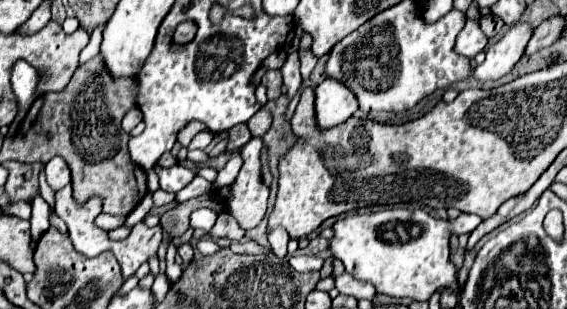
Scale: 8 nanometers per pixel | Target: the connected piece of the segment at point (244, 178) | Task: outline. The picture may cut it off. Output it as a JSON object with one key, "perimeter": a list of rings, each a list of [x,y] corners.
{"perimeter":[[[252,137],[242,149],[240,149],[240,157],[242,157],[242,167],[236,175],[236,179],[230,183],[230,185],[224,185],[224,187],[218,187],[216,189],[216,195],[220,199],[224,199],[224,205],[226,205],[226,211],[238,221],[238,225],[242,229],[252,229],[256,227],[264,215],[266,215],[266,209],[268,209],[268,197],[270,197],[270,187],[264,185],[264,179],[262,179],[262,163],[260,163],[260,151],[262,151],[262,139],[260,137]]]}

